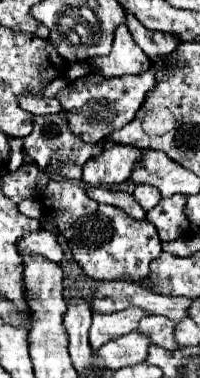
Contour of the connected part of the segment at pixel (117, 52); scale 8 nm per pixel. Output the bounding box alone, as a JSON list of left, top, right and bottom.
[88,24,150,78]

